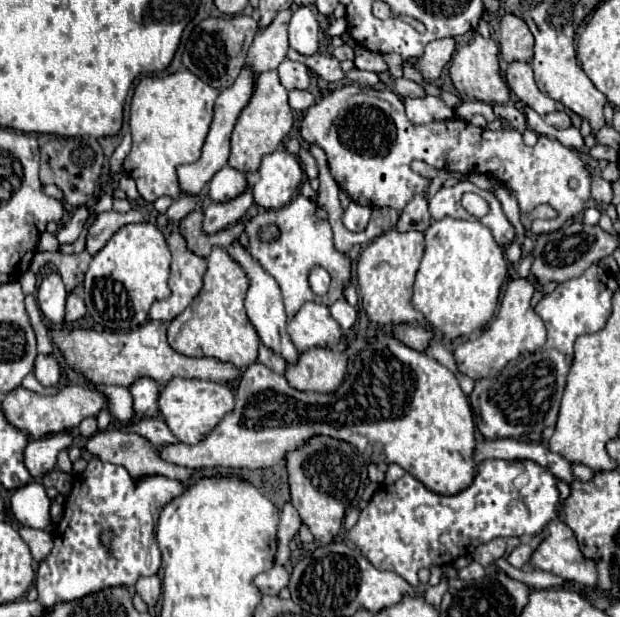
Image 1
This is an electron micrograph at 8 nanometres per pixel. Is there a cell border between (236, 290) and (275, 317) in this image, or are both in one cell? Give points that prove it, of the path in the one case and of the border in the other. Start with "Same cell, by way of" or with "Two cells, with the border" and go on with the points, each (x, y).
Two cells, with the border (227, 250), (230, 257), (235, 259), (246, 272), (249, 289), (245, 298), (245, 308), (248, 319), (250, 319), (258, 332), (261, 344)

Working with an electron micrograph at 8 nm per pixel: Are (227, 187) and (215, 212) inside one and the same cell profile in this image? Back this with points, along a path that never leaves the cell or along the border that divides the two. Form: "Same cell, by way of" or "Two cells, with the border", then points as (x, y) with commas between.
Two cells, with the border (208, 201), (218, 203), (228, 202), (232, 199), (235, 199), (235, 196), (242, 195), (242, 193), (244, 191), (247, 191), (247, 188), (250, 187)

